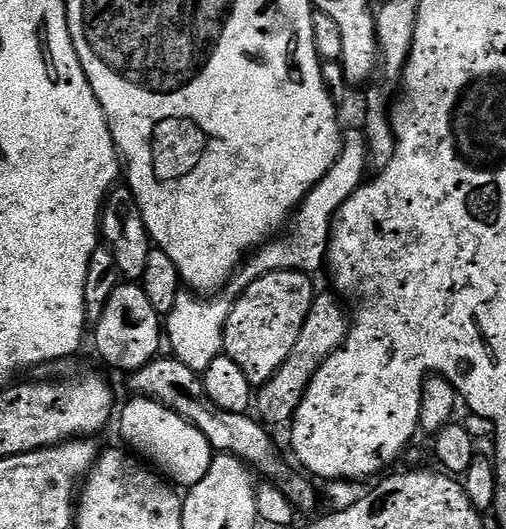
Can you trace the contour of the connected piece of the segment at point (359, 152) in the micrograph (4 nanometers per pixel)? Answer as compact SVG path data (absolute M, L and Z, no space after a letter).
M347 127L342 137L342 153L336 158L332 170L328 170L328 174L324 174L324 178L316 182L314 189L298 205L296 215L292 220L294 229L287 236L279 235L271 239L253 254L247 256L238 271L230 277L224 289L225 295L230 295L230 298L241 296L244 289L252 286L252 282L264 278L264 274L273 272L314 274L321 264L323 267L328 260L330 228L334 224L334 216L340 210L340 206L348 202L350 195L364 183L364 177L367 175L365 174L366 163L371 163L371 160L370 146L366 142L365 131L361 127Z

